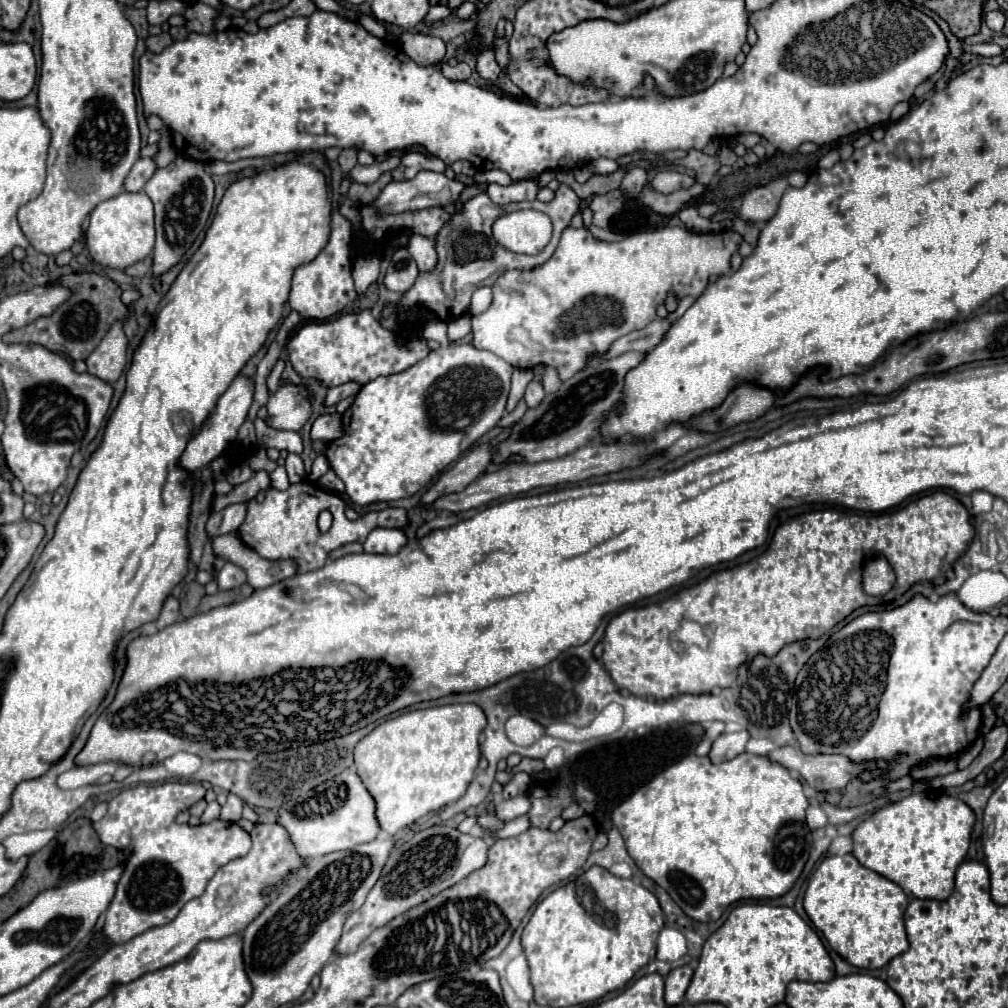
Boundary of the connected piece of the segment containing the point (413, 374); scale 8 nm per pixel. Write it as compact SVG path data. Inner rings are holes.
M446 344L400 374L380 376L362 386L354 404L344 412L344 436L332 440L326 448L332 470L346 484L348 498L358 506L366 506L372 502L400 500L406 498L406 492L412 496L426 488L502 418L512 370L506 360L492 352L476 350L472 344Z

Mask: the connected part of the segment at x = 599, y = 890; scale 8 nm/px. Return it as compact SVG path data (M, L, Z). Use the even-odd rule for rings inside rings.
M602 866L588 868L576 880L550 892L536 906L530 922L522 932L522 950L530 966L534 1002L540 1006L574 1006L598 1000L608 992L624 988L626 982L636 974L636 970L640 970L649 960L655 958L656 938L662 926L664 914L652 892L648 892L640 884L634 884L632 880L610 874Z

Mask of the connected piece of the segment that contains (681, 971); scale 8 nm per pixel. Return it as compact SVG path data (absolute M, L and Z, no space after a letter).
M680 966L674 968L668 976L666 976L666 990L664 990L664 998L668 1006L676 1006L684 1002L684 994L686 988L692 980L692 968L690 966Z

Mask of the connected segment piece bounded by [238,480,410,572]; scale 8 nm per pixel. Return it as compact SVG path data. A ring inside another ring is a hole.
M304 480L300 484L292 484L284 492L270 488L262 504L250 500L248 516L238 528L238 536L246 546L256 550L262 558L266 560L294 558L298 562L298 572L310 572L310 570L318 570L320 566L324 566L332 550L348 542L364 542L366 536L378 526L406 528L408 524L410 524L408 512L404 508L386 508L380 512L368 512L360 516L356 522L352 522L344 516L344 502L340 496L324 492L318 486L312 486L312 482ZM322 510L330 510L334 516L332 528L328 532L318 530L318 514Z

